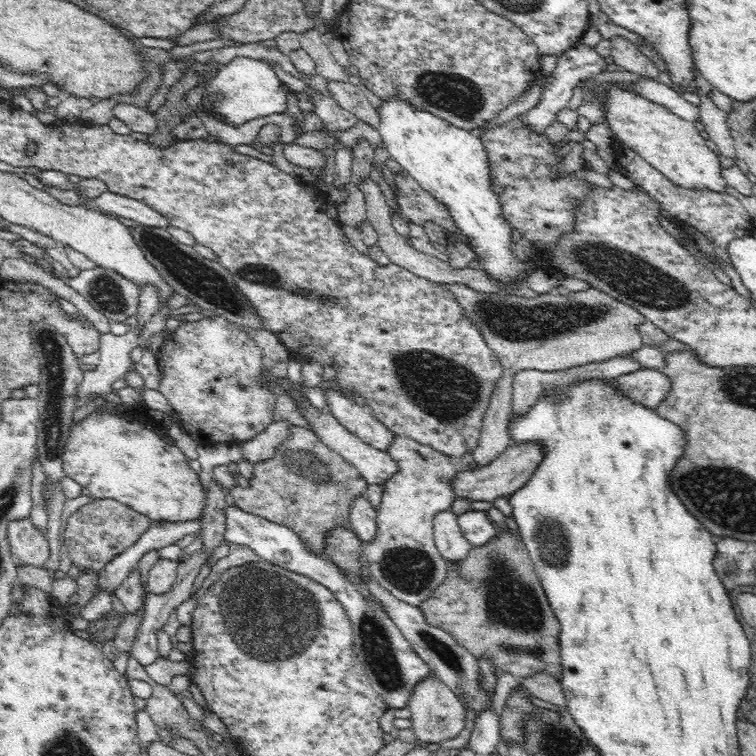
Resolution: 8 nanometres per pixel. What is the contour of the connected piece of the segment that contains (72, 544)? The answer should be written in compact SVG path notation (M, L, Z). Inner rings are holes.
M111 498L95 499L93 503L71 514L67 520L67 525L63 526L66 529L62 529L64 540L61 542L61 548L66 546L72 565L97 573L108 562L112 562L112 558L130 548L148 530L151 522L147 516Z

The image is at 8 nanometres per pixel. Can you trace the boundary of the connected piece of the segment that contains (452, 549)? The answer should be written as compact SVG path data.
M446 510L438 512L434 516L432 527L434 527L436 548L440 551L440 555L446 559L449 566L456 561L464 560L468 550L472 550L473 544L470 544L460 532L458 515L454 512Z

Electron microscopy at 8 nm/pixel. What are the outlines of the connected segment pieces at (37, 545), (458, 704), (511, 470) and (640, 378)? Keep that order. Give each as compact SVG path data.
M30 519L6 523L6 537L10 541L12 555L18 559L18 568L22 565L44 567L44 562L50 558L50 542L46 532L40 531Z
M434 674L418 682L403 704L406 704L412 714L412 731L422 743L458 738L466 730L466 710L463 702Z
M511 442L511 444L487 466L479 466L475 470L467 468L456 474L452 481L452 490L458 498L468 498L471 502L480 502L481 499L507 497L517 490L525 480L532 476L536 466L540 464L543 450L537 442Z
M645 368L644 371L635 371L606 381L610 381L610 385L614 385L623 396L646 408L654 408L656 404L662 403L671 390L670 379L655 369Z

